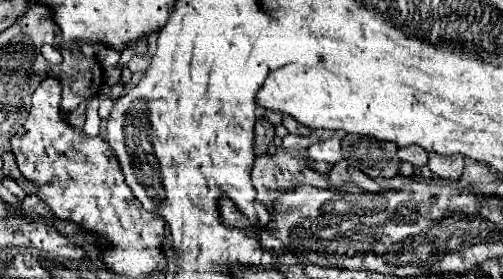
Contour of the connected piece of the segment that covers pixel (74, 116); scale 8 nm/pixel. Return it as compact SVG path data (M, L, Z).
M80 104L74 112L70 112L68 122L72 122L72 124L74 124L74 128L82 128L82 126L84 126L84 122L86 122L86 106L84 106L84 104Z

